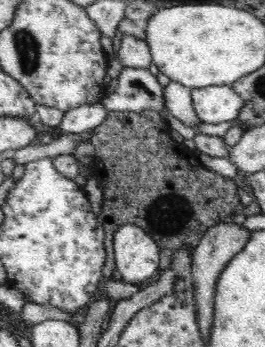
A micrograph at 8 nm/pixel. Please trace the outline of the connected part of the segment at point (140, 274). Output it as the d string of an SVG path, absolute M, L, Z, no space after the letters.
M133 224L121 226L114 232L113 248L120 280L139 285L157 278L159 248L145 230Z

